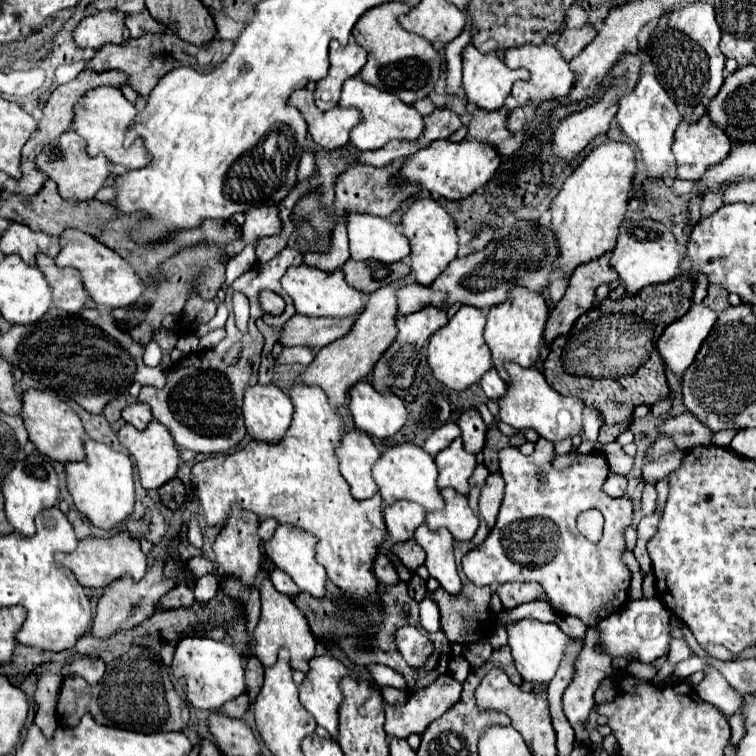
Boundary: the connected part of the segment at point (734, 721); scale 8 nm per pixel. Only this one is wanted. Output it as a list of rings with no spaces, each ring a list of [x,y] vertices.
[[[736,713],[728,718],[731,728],[731,743],[736,747],[745,734],[744,718]]]

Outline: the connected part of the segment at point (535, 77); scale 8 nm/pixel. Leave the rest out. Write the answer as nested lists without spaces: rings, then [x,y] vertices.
[[[522,45],[522,47],[514,47],[504,51],[504,63],[510,69],[528,69],[530,71],[530,79],[528,81],[518,81],[512,89],[512,97],[516,99],[518,105],[528,105],[528,101],[532,101],[532,105],[540,105],[548,99],[558,99],[558,97],[566,97],[574,85],[574,73],[570,71],[568,63],[560,57],[558,49],[552,45]]]

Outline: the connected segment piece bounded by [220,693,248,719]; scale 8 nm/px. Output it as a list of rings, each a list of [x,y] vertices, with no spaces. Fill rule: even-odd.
[[[246,693],[236,697],[236,701],[228,701],[228,705],[222,705],[220,711],[224,711],[228,717],[236,717],[236,719],[244,717],[244,713],[248,711],[248,697],[246,697]]]

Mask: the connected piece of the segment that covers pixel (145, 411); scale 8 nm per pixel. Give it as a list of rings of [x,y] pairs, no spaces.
[[[132,403],[132,405],[128,405],[128,407],[122,411],[122,419],[124,419],[126,423],[134,425],[138,431],[142,431],[142,429],[154,419],[154,415],[152,415],[152,411],[148,409],[148,405],[144,405],[144,403]]]

